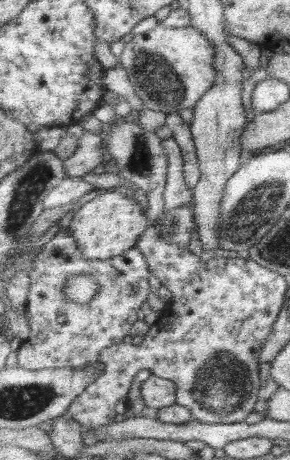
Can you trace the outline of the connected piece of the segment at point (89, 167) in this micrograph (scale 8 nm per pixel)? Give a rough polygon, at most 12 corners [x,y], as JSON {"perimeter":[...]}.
{"perimeter":[[83,131],[78,149],[65,159],[67,176],[82,178],[102,161],[102,137]]}

